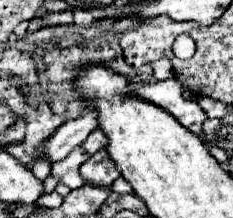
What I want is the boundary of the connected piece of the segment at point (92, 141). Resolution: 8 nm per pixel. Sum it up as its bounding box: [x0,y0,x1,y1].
[82,130,106,154]

